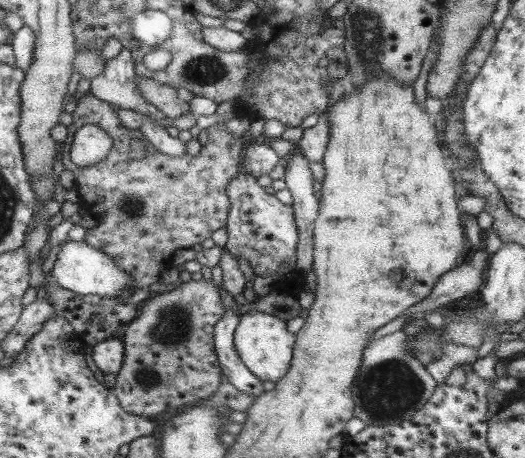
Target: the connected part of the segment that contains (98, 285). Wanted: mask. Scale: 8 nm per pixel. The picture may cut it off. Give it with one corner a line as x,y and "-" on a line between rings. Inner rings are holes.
67,241
61,247
56,263
51,271
52,278
61,285
79,297
93,295
102,297
118,298
126,291
127,286
131,286
131,279
125,271
121,271
105,253
94,249
83,241

